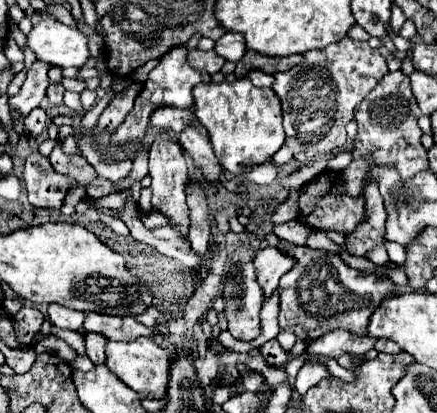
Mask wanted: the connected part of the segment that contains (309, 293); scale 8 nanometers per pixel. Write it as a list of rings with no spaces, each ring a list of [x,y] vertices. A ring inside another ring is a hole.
[[[280,241],[278,251],[290,255],[296,265],[280,279],[280,329],[294,331],[300,341],[314,341],[332,329],[346,329],[358,335],[368,331],[370,315],[380,307],[382,299],[396,295],[396,285],[380,273],[366,273],[352,269],[342,261],[340,255],[314,251],[310,247],[296,247],[292,243]],[[310,271],[320,271],[320,279],[312,277]]]

